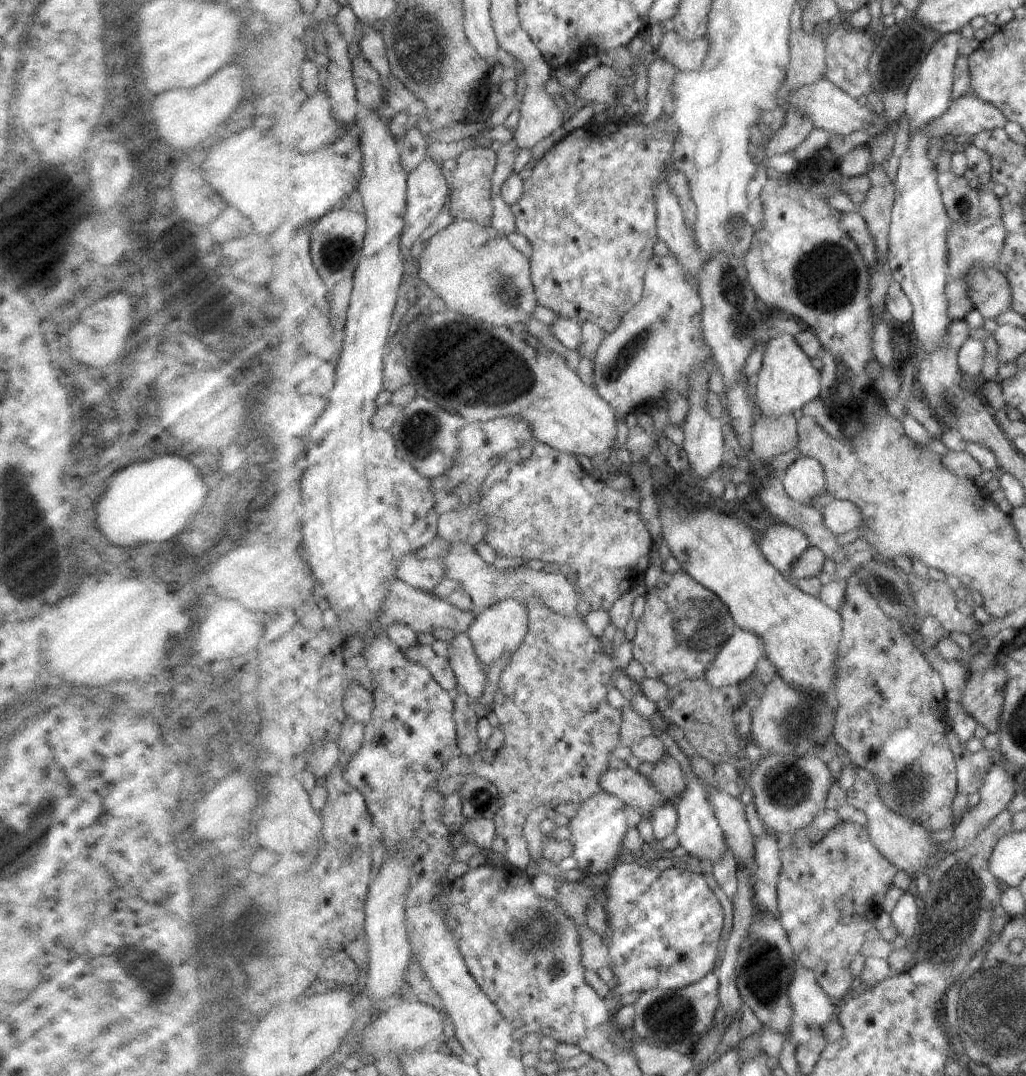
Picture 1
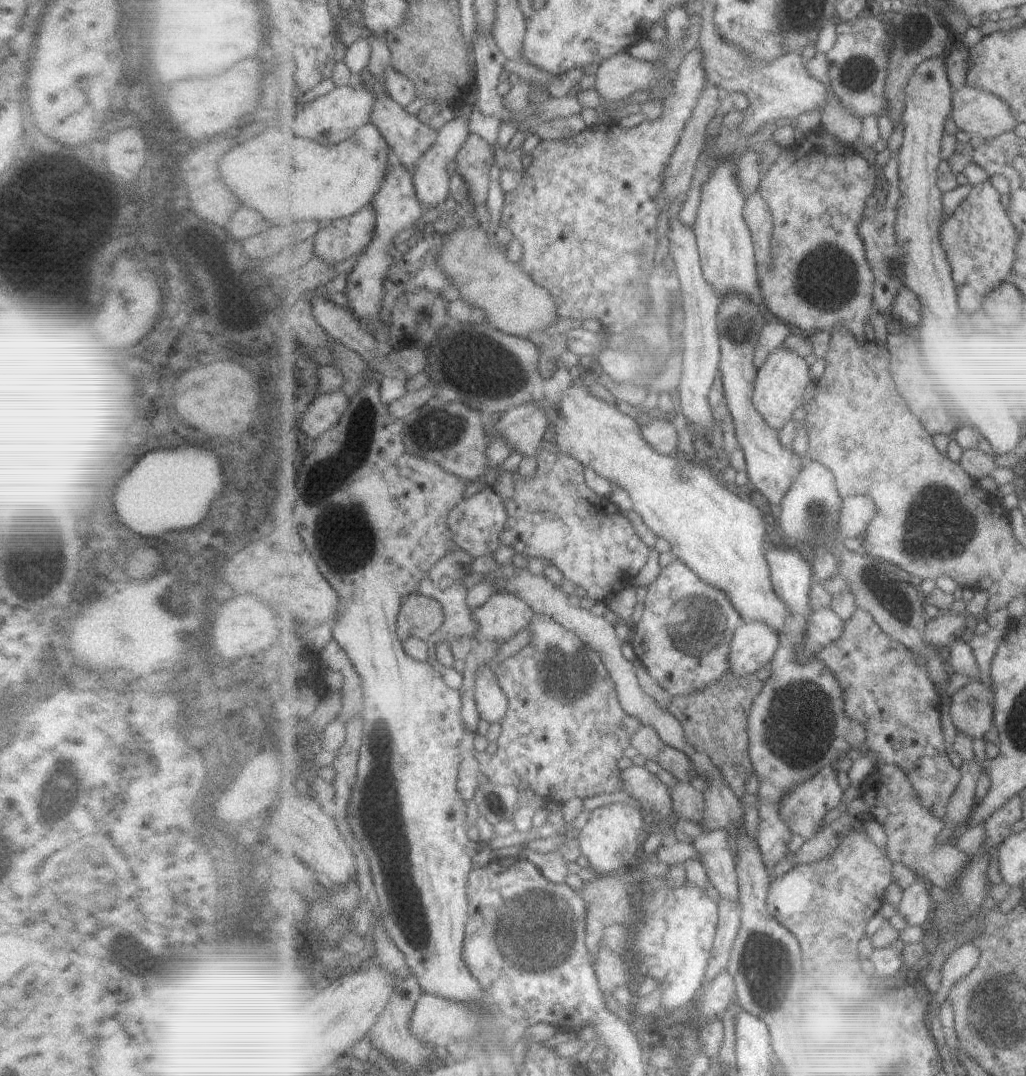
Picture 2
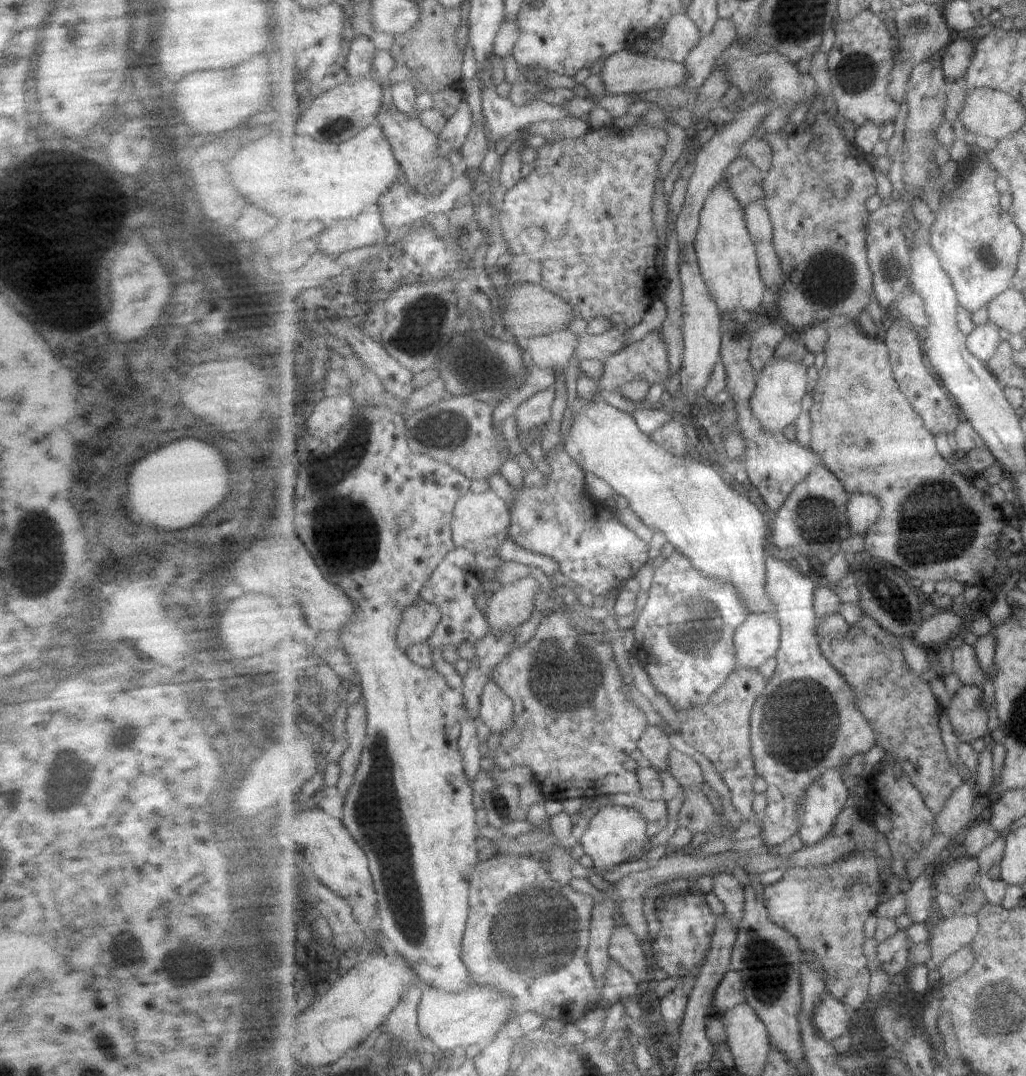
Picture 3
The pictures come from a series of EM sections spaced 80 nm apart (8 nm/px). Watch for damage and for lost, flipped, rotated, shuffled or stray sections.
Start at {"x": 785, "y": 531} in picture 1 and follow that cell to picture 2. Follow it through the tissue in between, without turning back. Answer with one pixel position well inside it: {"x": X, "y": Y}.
{"x": 798, "y": 725}

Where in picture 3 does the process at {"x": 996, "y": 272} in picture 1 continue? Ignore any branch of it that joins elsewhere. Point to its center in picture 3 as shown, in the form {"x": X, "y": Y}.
{"x": 1009, "y": 311}

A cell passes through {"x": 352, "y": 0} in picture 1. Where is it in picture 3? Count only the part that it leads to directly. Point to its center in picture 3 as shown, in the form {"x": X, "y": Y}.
{"x": 393, "y": 14}

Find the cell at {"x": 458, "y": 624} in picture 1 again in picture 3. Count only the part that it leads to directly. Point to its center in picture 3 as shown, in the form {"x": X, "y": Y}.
{"x": 418, "y": 623}

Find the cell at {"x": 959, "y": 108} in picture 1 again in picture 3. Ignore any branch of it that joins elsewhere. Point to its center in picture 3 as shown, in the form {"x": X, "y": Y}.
{"x": 988, "y": 112}

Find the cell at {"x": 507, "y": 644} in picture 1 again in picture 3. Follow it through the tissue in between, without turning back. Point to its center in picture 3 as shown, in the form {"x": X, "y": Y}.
{"x": 509, "y": 608}

